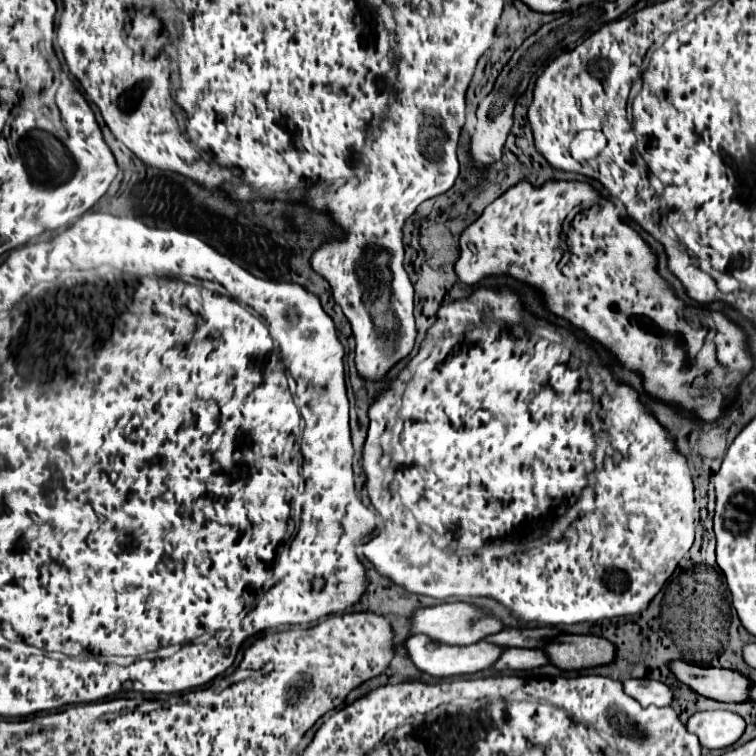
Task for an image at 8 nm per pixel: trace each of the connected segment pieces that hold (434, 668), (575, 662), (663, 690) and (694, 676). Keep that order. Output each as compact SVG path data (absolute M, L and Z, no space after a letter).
M412 635L406 643L408 647L408 657L410 661L420 669L426 671L434 677L452 677L452 675L466 675L466 673L476 673L482 669L488 669L496 663L496 657L504 651L500 645L492 645L486 641L480 641L476 645L440 645L438 641L432 641L432 637L424 635Z
M560 635L544 651L550 655L552 665L564 671L608 665L616 657L614 643L596 635Z
M628 679L624 681L624 691L634 697L642 707L668 707L674 699L674 691L668 685L652 679Z
M674 661L672 671L678 677L678 681L682 681L696 693L710 697L714 701L722 701L722 703L750 701L748 687L752 687L752 681L732 669L700 667L684 661Z

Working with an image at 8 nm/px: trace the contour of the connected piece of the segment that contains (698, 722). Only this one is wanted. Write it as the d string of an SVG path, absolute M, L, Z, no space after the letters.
M700 711L688 719L686 727L698 735L702 747L724 749L742 737L746 723L740 715L730 711Z

